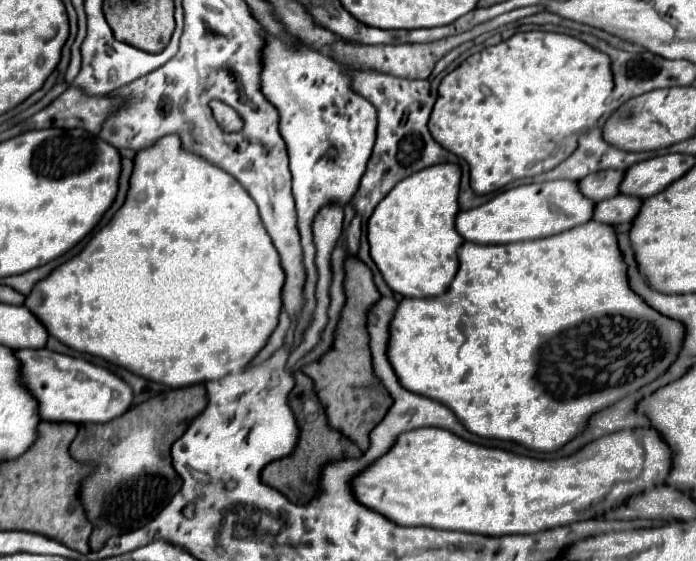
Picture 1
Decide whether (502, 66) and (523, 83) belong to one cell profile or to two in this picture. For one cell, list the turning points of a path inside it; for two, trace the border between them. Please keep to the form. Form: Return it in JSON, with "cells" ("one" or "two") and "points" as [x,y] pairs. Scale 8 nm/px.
{"cells":"one","points":[[523,80]]}

